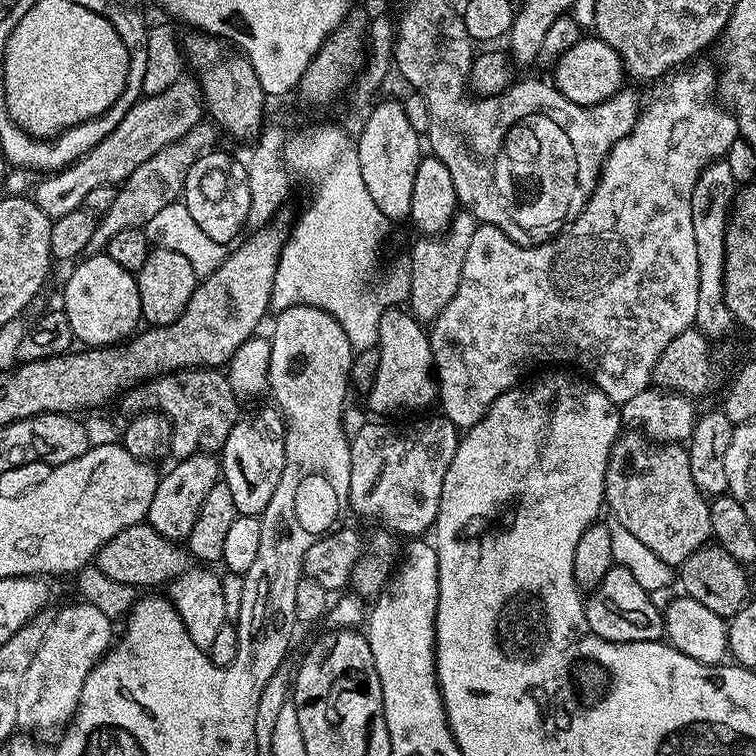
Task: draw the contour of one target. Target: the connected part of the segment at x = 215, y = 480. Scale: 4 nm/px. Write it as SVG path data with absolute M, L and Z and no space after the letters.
M198 452L195 456L187 456L173 465L165 476L163 473L156 481L154 498L150 502L146 520L154 530L158 530L158 534L168 540L180 542L190 534L190 530L194 530L194 518L198 518L202 498L210 494L216 484L221 483L222 464L215 455Z

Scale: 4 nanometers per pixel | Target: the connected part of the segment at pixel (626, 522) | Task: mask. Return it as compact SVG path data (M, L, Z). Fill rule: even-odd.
M639 430L621 431L608 455L604 502L619 527L630 530L638 542L650 546L650 550L654 550L654 554L658 554L658 558L667 564L679 566L686 558L690 558L690 554L694 554L694 550L704 547L713 539L708 509L710 500L698 490L698 486L694 486L688 450L683 443L657 444Z

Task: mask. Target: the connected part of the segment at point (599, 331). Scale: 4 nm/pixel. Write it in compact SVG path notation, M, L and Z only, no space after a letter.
M692 62L679 70L673 71L652 92L652 101L639 109L632 129L626 138L622 138L610 150L604 159L604 168L600 171L600 179L586 206L576 219L558 236L550 240L533 243L532 248L523 248L523 243L516 243L494 225L481 223L476 229L474 238L470 238L470 246L466 250L466 262L462 262L462 278L458 282L458 290L450 302L436 319L430 324L430 339L432 344L433 362L435 364L435 379L438 381L438 404L441 404L443 415L457 429L473 428L484 416L484 412L508 388L514 388L521 383L524 371L532 363L540 366L571 366L581 373L587 374L592 383L597 384L616 405L630 402L634 394L642 394L652 384L652 371L666 346L682 334L682 330L693 327L698 314L698 246L694 243L694 218L692 217L692 195L694 182L702 174L708 164L727 157L730 146L740 139L740 121L723 103L714 99L718 88L718 76L704 64Z

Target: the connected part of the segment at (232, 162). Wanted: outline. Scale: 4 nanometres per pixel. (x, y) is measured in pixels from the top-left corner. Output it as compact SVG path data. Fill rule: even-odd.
M220 151L206 152L196 159L194 166L190 166L184 183L182 203L207 237L228 246L245 231L250 211L250 187L247 185L245 165Z

